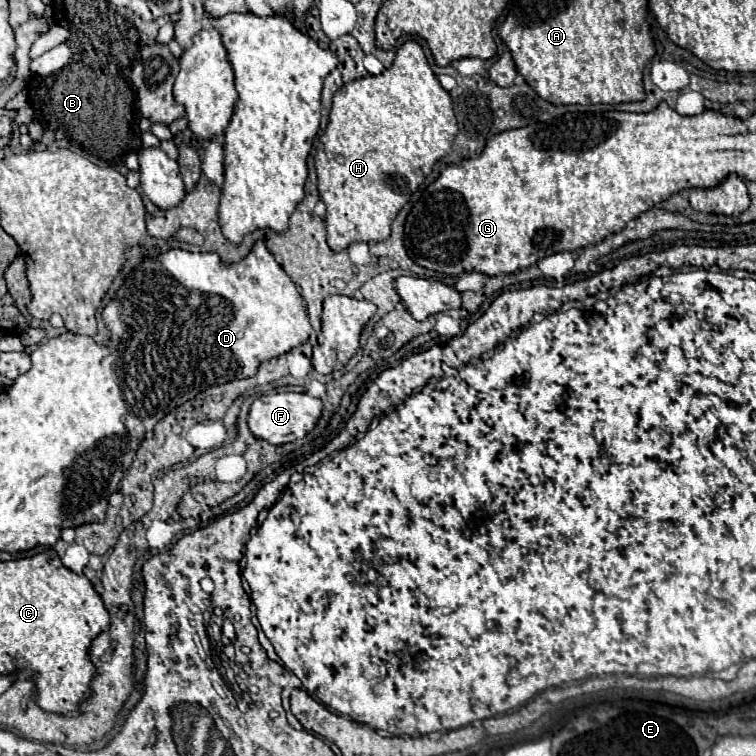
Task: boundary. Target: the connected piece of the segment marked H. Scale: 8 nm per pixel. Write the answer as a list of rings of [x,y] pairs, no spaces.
[[[409,40],[395,56],[391,68],[379,76],[359,78],[339,88],[333,96],[333,108],[329,124],[317,144],[315,168],[317,190],[327,208],[327,244],[333,252],[345,250],[353,242],[381,242],[391,234],[391,222],[399,210],[409,202],[411,194],[419,188],[425,176],[431,174],[435,162],[451,152],[453,138],[457,134],[457,120],[449,92],[441,88],[423,48]]]

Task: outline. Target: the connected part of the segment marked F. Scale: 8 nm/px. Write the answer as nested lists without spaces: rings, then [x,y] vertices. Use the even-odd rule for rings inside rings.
[[[285,392],[285,394],[271,394],[257,398],[251,404],[247,422],[257,438],[267,440],[269,444],[287,444],[309,434],[315,428],[317,420],[321,418],[321,412],[323,412],[323,402],[319,398],[313,398],[309,394]]]

